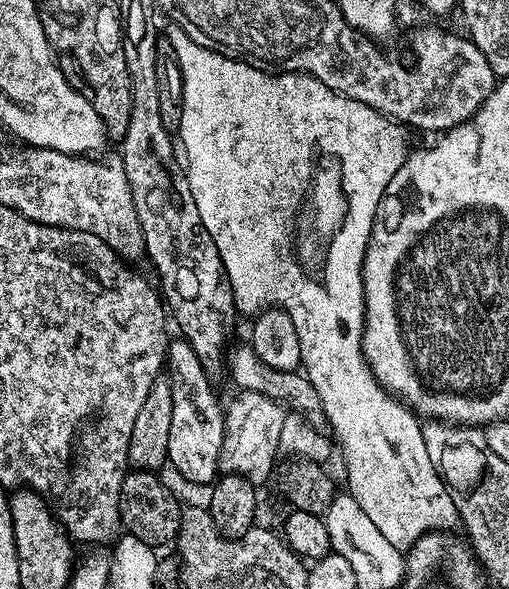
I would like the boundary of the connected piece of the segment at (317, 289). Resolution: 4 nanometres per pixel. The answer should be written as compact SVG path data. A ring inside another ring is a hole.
M173 27L170 30L167 36L173 53L177 57L183 79L183 119L179 130L181 141L185 144L183 165L187 170L191 195L195 195L195 207L199 207L199 219L203 219L203 227L207 227L207 235L211 235L219 251L219 259L223 259L223 267L231 283L238 314L256 315L265 309L274 308L287 311L287 315L291 315L291 323L295 323L295 331L299 335L303 372L321 399L322 412L329 419L333 427L332 436L339 446L339 457L341 453L342 459L345 460L345 477L349 480L348 492L353 494L359 507L367 511L371 523L379 527L379 532L396 549L408 551L425 533L452 530L454 528L452 525L456 526L459 521L457 508L445 482L442 481L431 463L431 455L427 455L427 443L423 443L421 431L422 422L408 405L398 401L392 393L387 392L378 383L373 372L369 370L369 364L365 362L361 346L365 330L365 292L361 268L369 246L369 236L375 219L375 211L379 207L379 199L383 199L387 183L391 183L395 171L399 171L411 147L408 139L405 138L406 126L389 120L379 111L355 99L347 99L331 91L327 83L315 79L310 73L275 73L256 69L254 65L248 65L245 61L237 61L233 57L225 57L222 53L211 51L207 47L199 47L181 29Z

